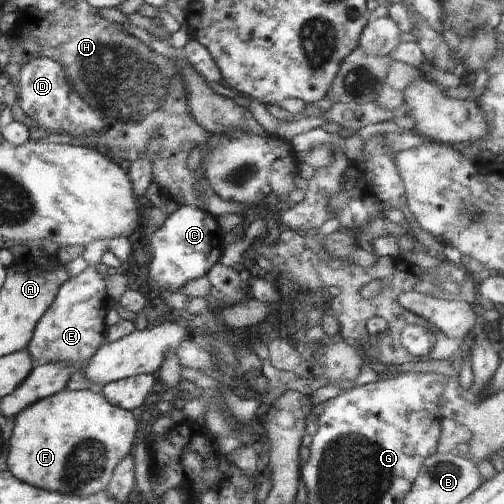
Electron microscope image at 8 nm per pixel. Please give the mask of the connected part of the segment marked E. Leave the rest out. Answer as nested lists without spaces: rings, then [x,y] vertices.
[[[86,266],[77,276],[71,276],[56,293],[54,302],[44,312],[34,329],[26,350],[34,365],[66,361],[80,369],[107,342],[104,320],[109,309],[109,296],[104,279],[95,266]]]

